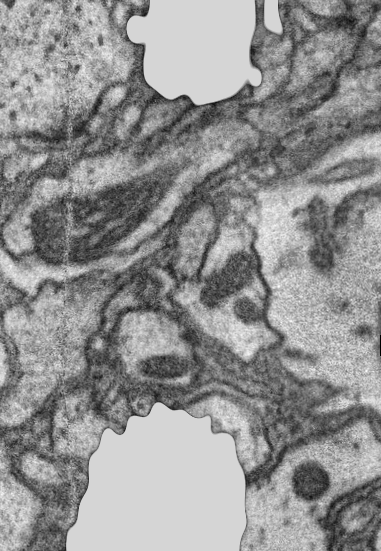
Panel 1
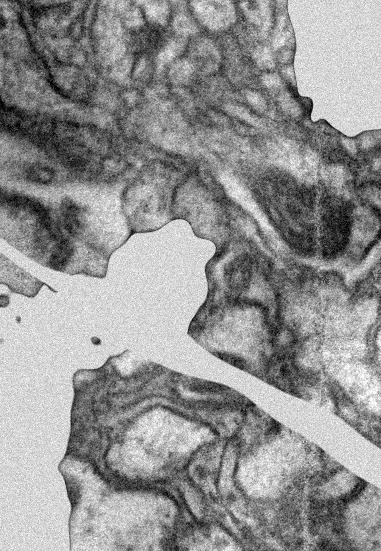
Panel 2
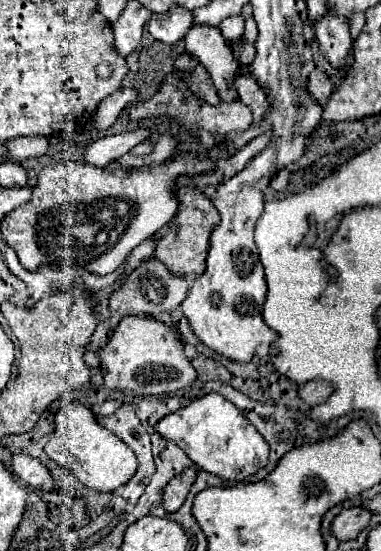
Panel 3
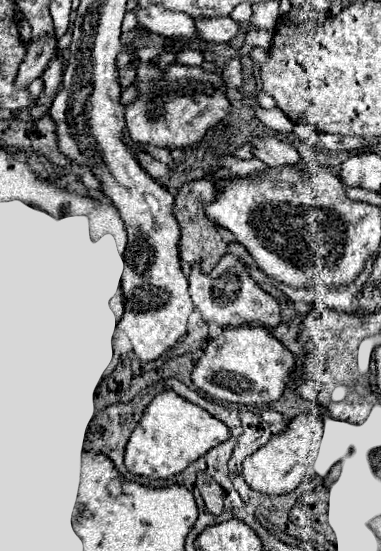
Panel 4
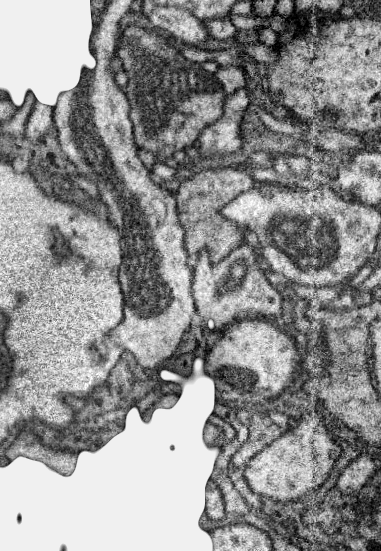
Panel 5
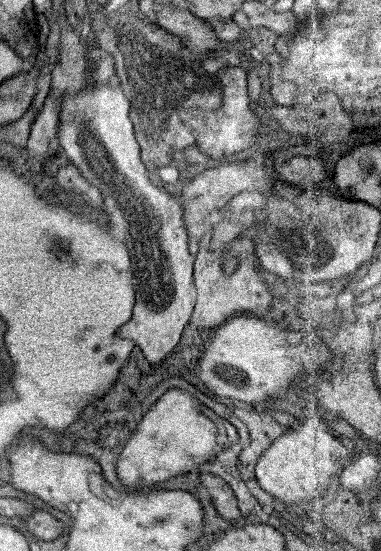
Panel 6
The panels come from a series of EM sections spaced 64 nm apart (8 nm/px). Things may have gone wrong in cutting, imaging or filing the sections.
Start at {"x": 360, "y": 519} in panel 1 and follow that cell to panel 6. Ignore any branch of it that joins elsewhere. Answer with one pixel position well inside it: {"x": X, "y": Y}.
{"x": 43, "y": 524}

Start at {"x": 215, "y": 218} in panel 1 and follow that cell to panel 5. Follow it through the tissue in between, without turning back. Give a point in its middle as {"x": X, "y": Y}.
{"x": 199, "y": 200}

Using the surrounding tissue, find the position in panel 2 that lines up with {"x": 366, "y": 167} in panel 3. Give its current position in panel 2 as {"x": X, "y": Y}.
{"x": 17, "y": 162}

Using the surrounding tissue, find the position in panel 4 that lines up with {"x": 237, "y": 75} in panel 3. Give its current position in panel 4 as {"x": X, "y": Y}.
{"x": 139, "y": 79}

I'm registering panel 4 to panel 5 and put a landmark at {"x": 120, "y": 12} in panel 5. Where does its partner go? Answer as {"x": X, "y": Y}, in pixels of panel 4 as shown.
{"x": 115, "y": 16}

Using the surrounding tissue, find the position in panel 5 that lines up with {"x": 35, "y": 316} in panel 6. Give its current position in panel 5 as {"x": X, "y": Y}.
{"x": 35, "y": 312}

